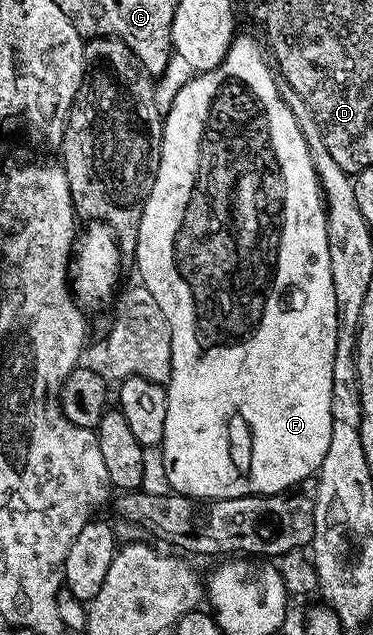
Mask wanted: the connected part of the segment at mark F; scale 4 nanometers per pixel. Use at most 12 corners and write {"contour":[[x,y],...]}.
{"contour":[[240,33],[163,119],[134,269],[171,490],[333,433],[327,207]]}

